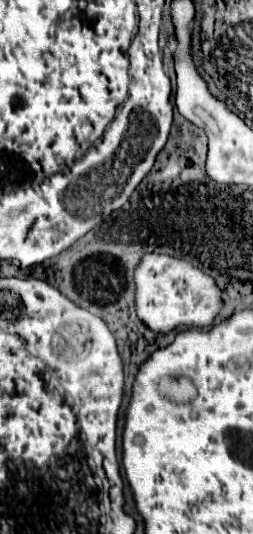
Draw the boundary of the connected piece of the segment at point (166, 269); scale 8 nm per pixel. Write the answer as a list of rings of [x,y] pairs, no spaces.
[[[146,253],[140,257],[140,263],[134,271],[134,303],[138,319],[148,325],[156,335],[168,335],[174,329],[208,329],[214,325],[216,315],[220,313],[222,289],[216,287],[216,281],[210,275],[204,275],[202,269],[192,267],[186,259],[176,259],[160,253]]]

